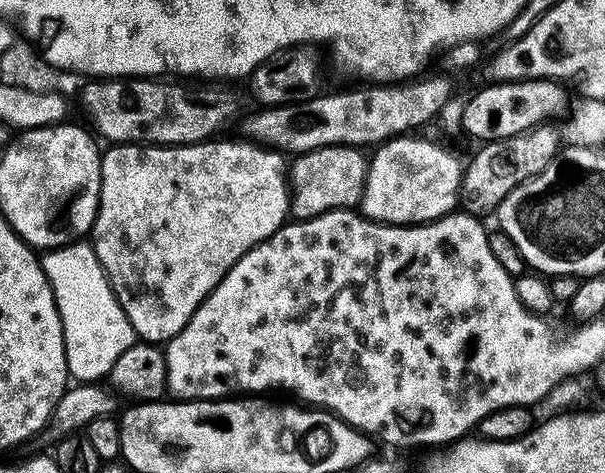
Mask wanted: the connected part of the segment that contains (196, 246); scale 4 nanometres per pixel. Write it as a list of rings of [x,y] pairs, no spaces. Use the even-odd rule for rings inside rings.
[[[222,140],[195,144],[187,147],[139,146],[137,144],[123,144],[114,146],[102,158],[102,189],[100,190],[100,206],[98,217],[94,223],[92,243],[96,250],[96,258],[100,258],[100,266],[110,279],[116,298],[128,318],[132,322],[135,337],[148,344],[165,346],[176,339],[180,333],[192,322],[196,310],[217,290],[220,282],[256,246],[260,246],[272,234],[285,228],[291,219],[290,214],[290,178],[288,175],[288,160],[283,153],[263,148],[260,144],[252,144],[238,140]]]

